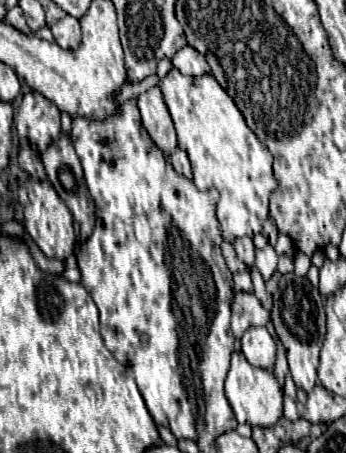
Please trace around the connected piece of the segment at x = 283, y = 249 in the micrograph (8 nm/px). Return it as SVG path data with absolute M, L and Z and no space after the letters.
M278 235L278 241L274 245L276 253L278 255L296 255L296 249L294 249L294 243L288 235Z

